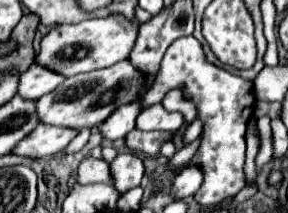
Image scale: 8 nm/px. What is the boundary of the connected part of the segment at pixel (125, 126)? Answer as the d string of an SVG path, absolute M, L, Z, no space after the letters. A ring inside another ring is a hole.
M136 101L136 105L124 105L124 109L116 109L116 113L112 113L112 117L108 117L108 121L100 125L102 135L106 139L126 137L126 133L134 129L138 113L140 113L140 101Z

